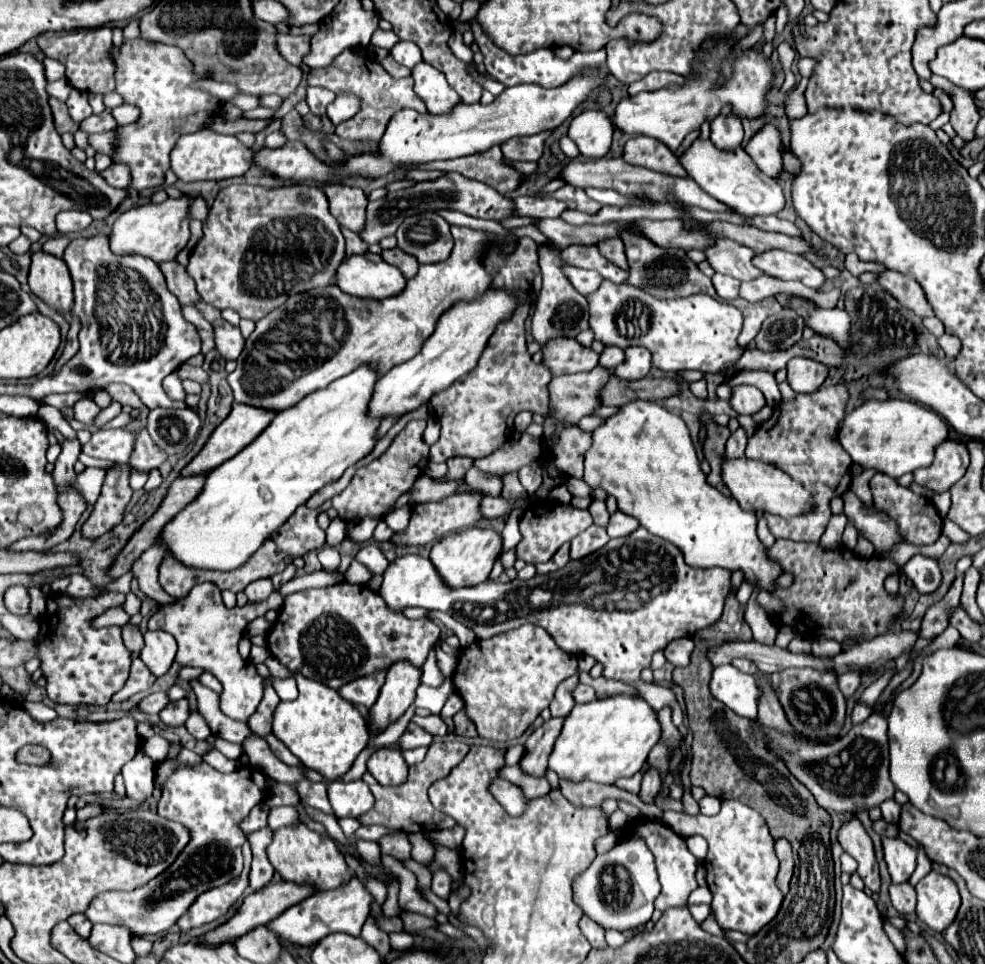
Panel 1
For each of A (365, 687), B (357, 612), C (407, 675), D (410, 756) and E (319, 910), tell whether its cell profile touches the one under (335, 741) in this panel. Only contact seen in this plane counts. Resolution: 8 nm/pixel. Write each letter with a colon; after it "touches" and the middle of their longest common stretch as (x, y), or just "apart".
A: touches (344, 699)
B: touches (301, 674)
C: touches (368, 728)
D: apart
E: apart

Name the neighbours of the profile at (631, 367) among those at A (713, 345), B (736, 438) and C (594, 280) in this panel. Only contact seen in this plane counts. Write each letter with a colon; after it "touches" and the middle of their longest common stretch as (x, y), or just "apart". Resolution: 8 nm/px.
A: touches (645, 347)
B: apart
C: apart

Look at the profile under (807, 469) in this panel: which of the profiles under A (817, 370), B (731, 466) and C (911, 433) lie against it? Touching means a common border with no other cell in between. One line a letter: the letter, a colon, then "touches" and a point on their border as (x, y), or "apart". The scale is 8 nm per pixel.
A: touches (809, 392)
B: touches (803, 487)
C: touches (840, 443)

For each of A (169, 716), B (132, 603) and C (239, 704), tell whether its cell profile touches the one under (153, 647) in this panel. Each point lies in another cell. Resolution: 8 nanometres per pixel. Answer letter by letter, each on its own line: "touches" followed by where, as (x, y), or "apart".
A: apart
B: apart
C: touches (171, 635)

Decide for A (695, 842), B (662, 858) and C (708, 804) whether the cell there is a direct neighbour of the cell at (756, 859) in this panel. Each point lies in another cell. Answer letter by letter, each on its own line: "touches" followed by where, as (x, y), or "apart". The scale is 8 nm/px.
A: touches (705, 839)
B: touches (672, 829)
C: touches (714, 813)

